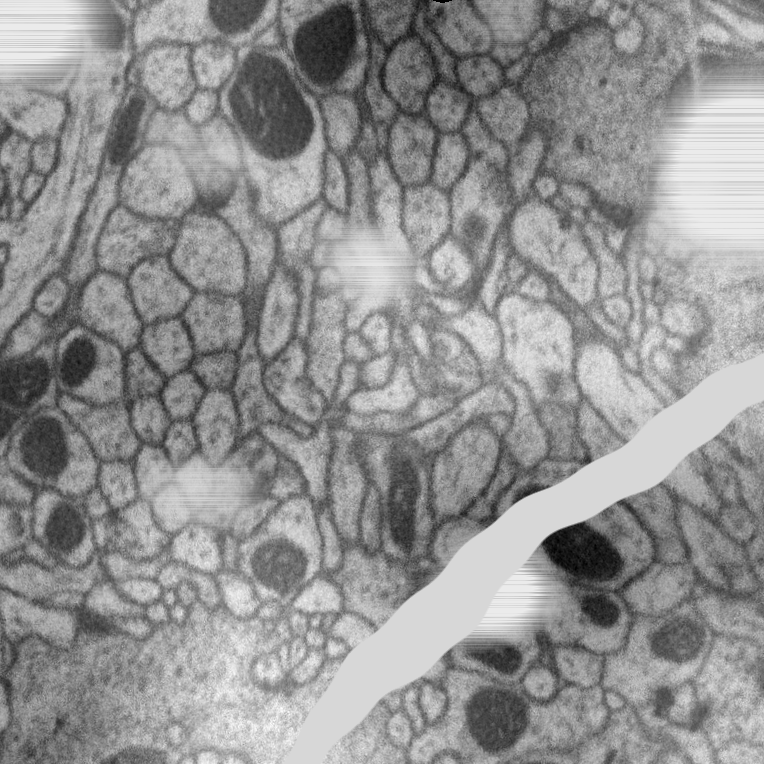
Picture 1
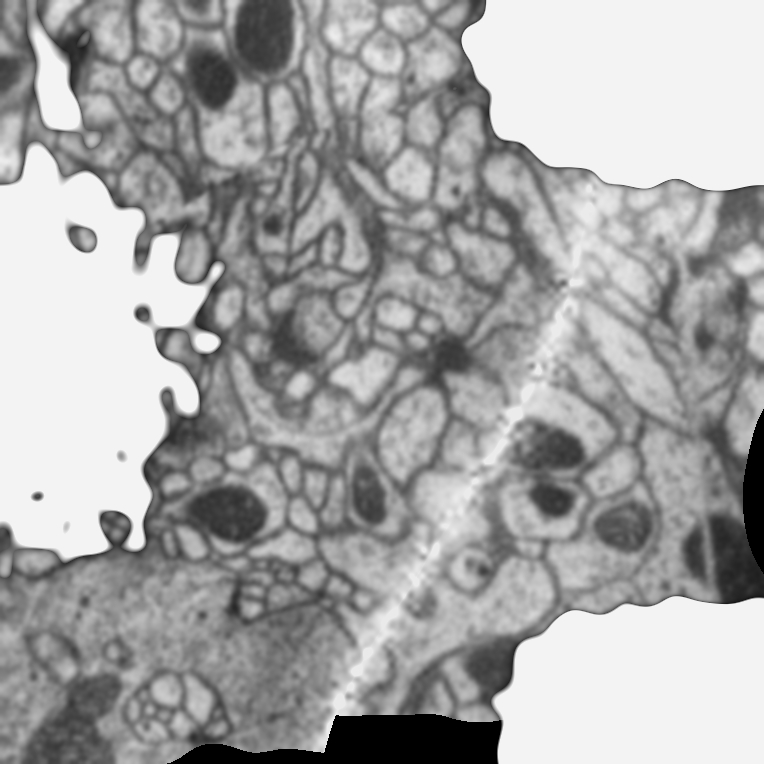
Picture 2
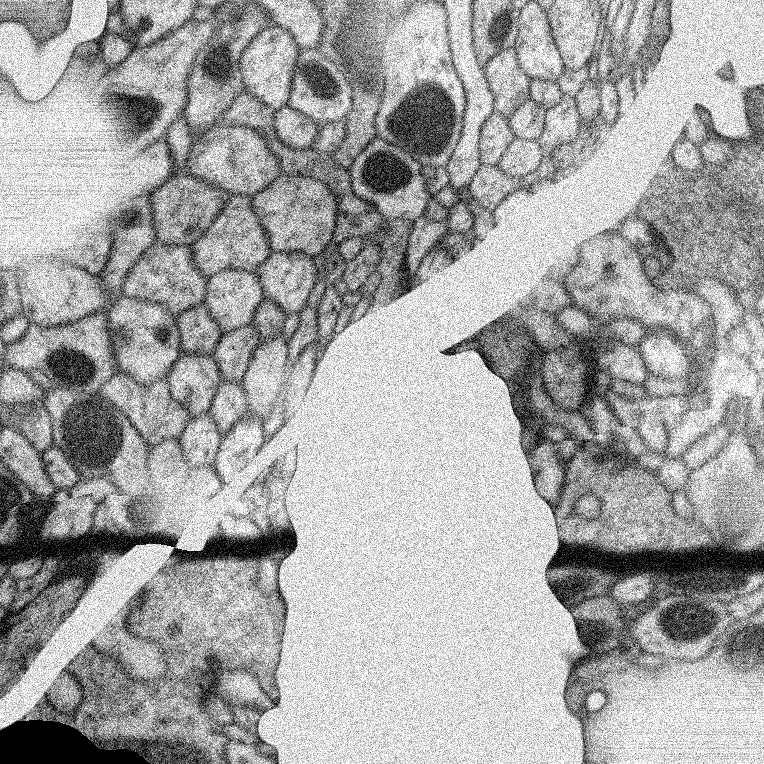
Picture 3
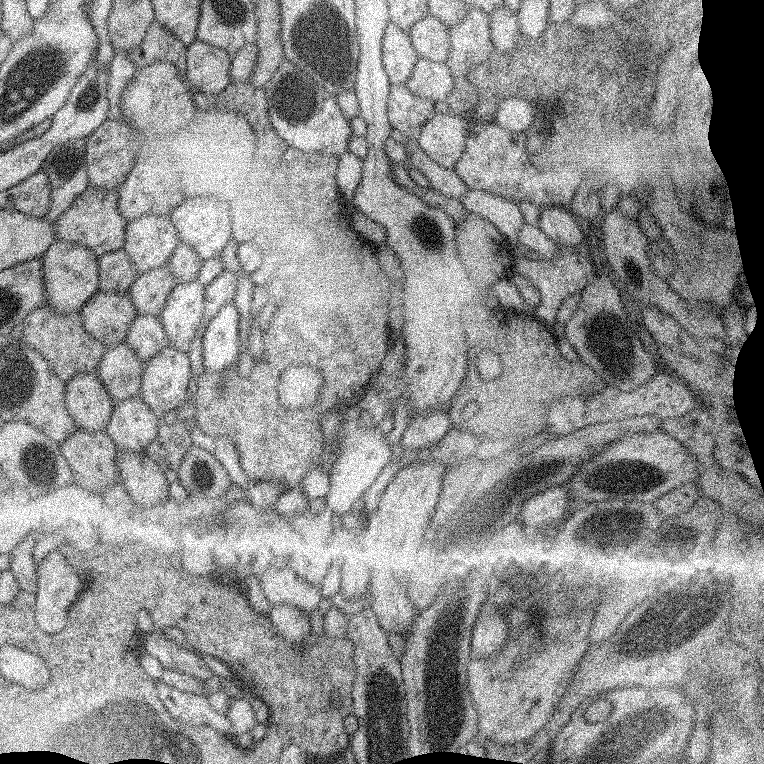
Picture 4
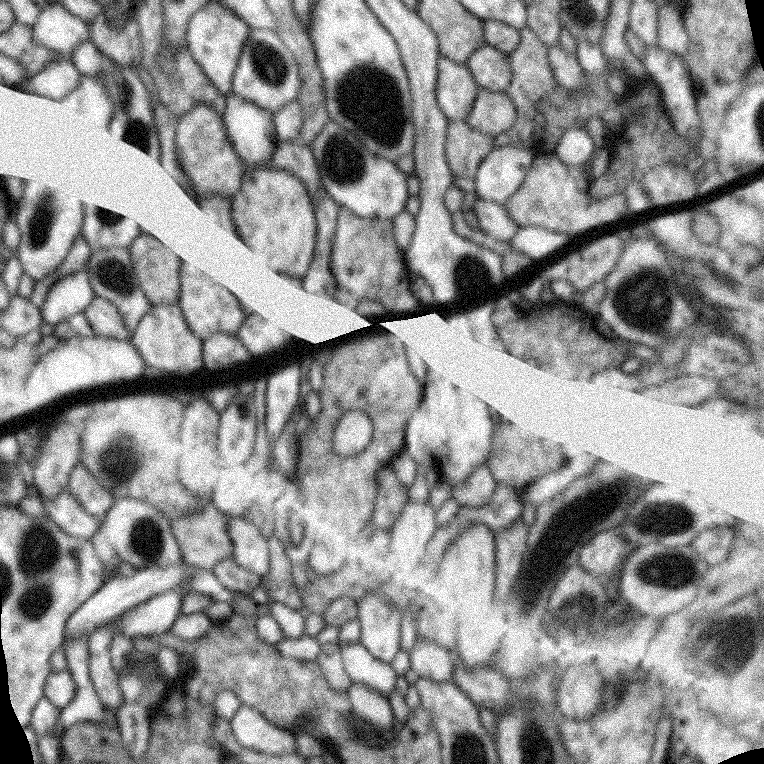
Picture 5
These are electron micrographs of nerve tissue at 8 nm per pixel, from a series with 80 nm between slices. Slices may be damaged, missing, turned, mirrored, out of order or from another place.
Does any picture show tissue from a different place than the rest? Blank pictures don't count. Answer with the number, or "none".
none

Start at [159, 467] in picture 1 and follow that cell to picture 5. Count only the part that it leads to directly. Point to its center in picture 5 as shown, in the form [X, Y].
[199, 430]

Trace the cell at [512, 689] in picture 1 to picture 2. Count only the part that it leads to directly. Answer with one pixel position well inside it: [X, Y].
[422, 618]

